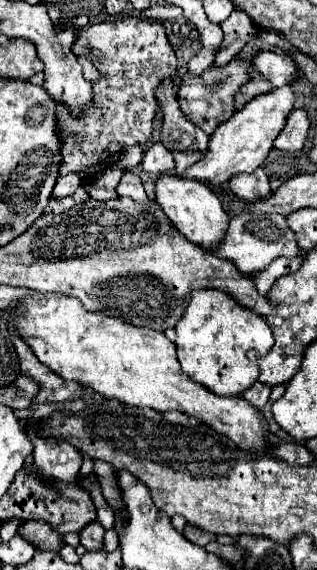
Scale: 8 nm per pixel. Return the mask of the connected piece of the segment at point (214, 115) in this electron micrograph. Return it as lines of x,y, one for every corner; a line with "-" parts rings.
238,55
238,57
234,57
230,63
226,63
222,67
212,65
208,69
204,69
200,75
186,73
182,77
180,89
178,89
178,97
180,97
178,101
180,101
180,107
186,113
186,117
194,125
198,125
206,135
212,135
214,129
216,129
216,125
218,125
218,121
224,123
224,121
228,121
234,115
234,111
236,111
236,107
234,107
234,95
236,95
236,91
242,85
248,83
248,79
252,79
250,77
252,65
254,63
252,63
250,55
246,55
246,57

